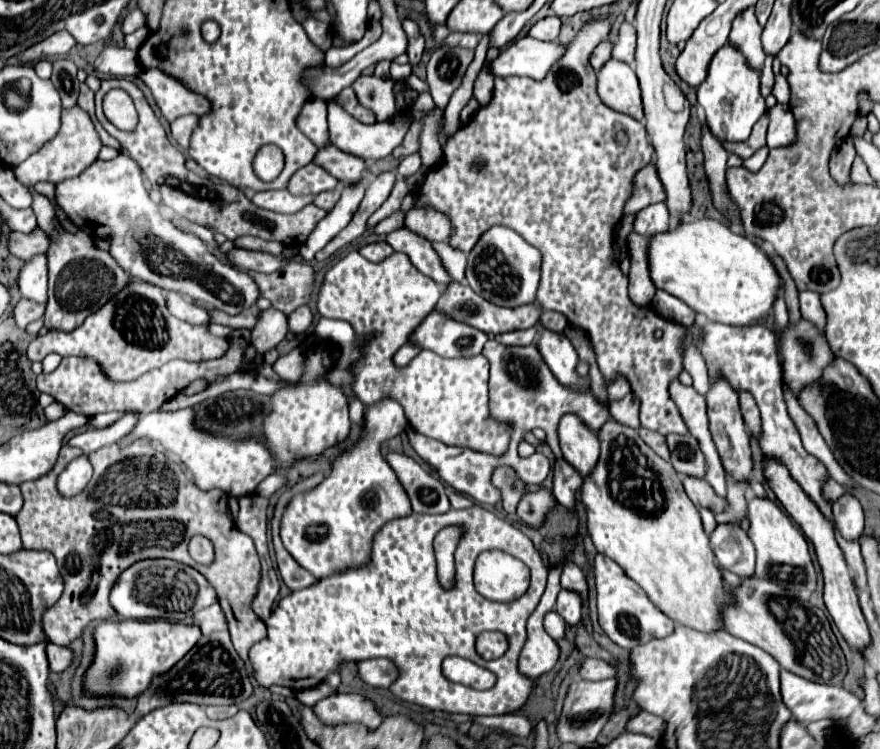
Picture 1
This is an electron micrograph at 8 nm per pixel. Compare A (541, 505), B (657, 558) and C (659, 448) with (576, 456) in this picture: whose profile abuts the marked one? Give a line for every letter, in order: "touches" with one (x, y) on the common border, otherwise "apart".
A: apart
B: touches (598, 458)
C: apart

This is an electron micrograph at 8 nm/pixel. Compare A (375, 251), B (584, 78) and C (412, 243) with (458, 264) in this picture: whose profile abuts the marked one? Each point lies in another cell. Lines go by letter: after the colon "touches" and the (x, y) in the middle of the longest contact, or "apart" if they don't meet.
A: apart
B: touches (456, 248)
C: touches (442, 262)

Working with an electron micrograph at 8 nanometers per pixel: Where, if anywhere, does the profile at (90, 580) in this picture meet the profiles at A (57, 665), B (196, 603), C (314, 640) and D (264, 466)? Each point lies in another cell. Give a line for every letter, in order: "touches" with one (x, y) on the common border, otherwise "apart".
A: touches (57, 644)
B: touches (165, 558)
C: touches (259, 640)
D: touches (211, 489)

